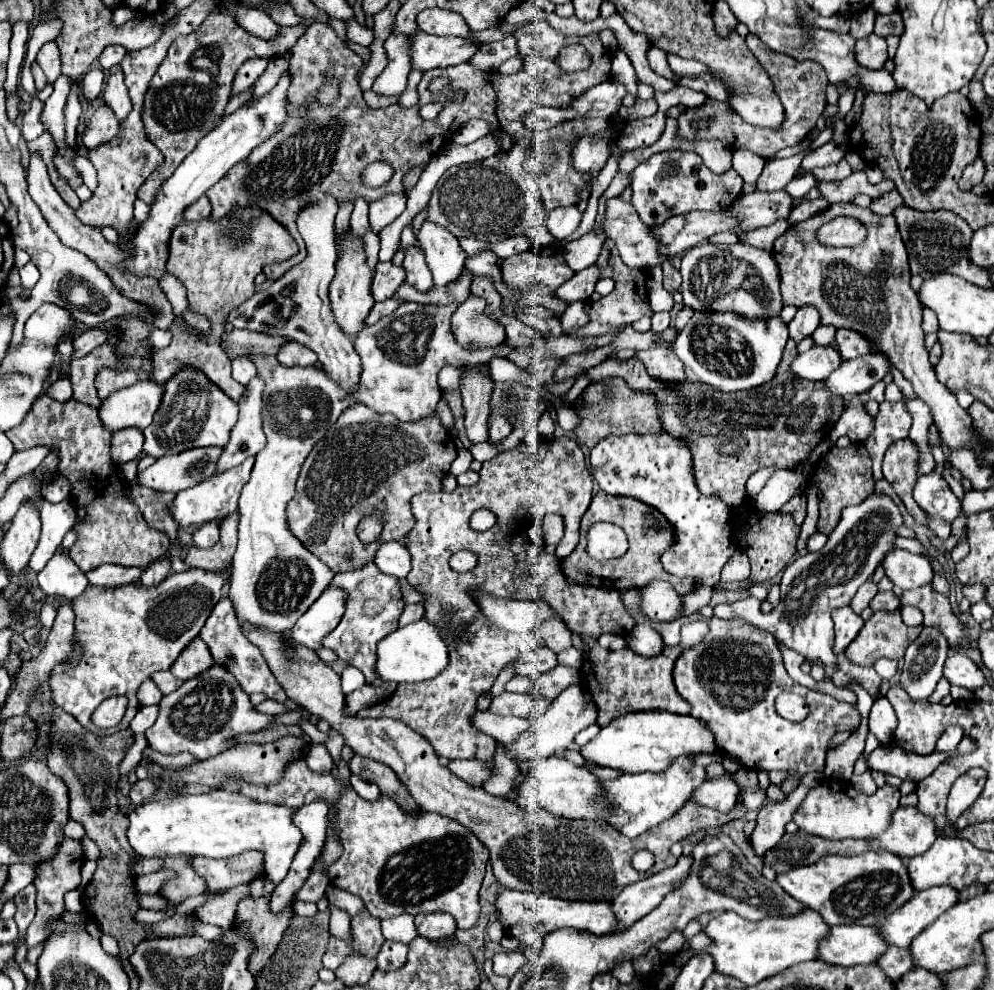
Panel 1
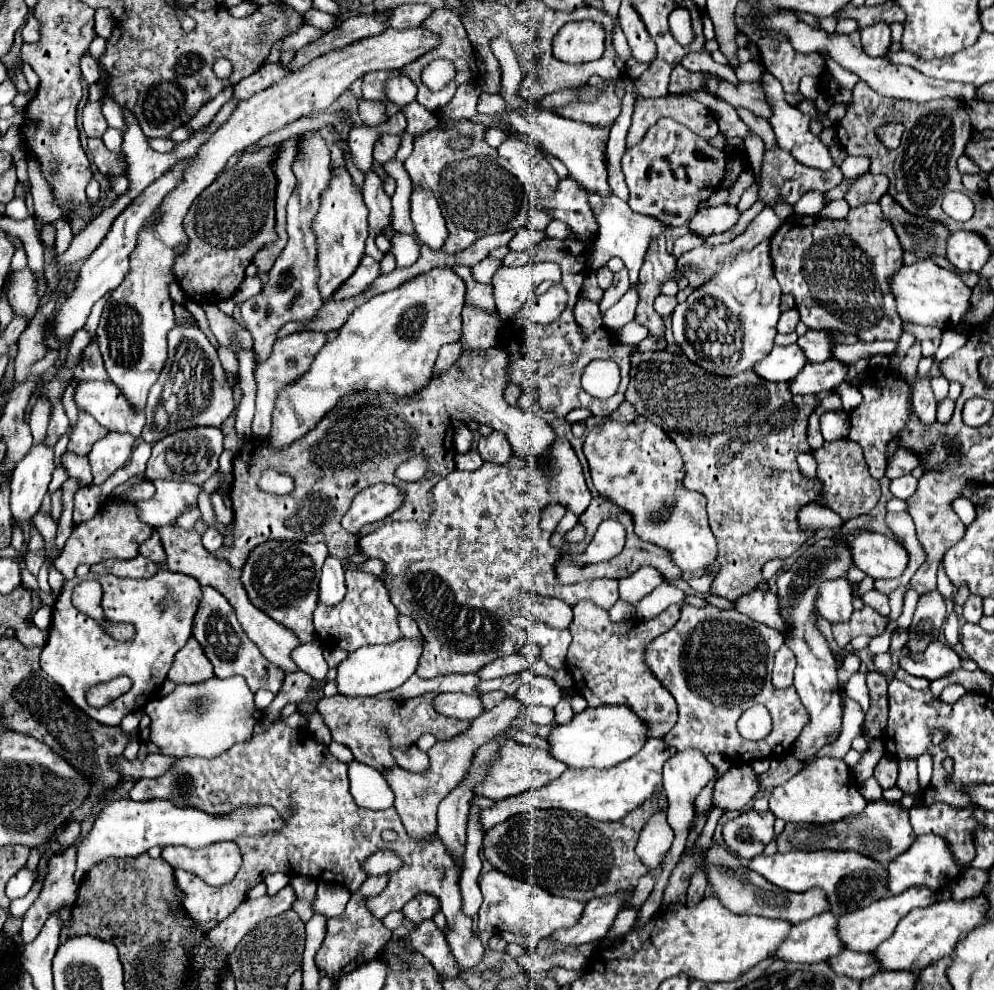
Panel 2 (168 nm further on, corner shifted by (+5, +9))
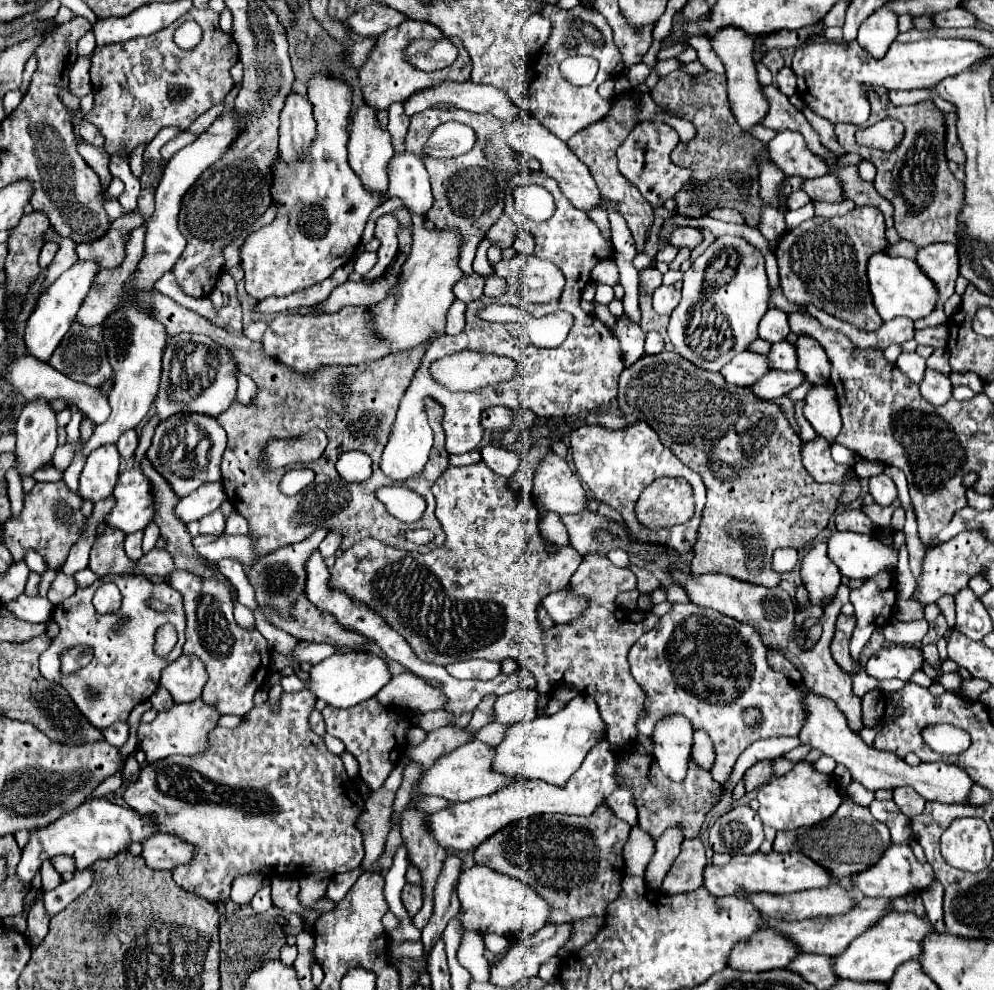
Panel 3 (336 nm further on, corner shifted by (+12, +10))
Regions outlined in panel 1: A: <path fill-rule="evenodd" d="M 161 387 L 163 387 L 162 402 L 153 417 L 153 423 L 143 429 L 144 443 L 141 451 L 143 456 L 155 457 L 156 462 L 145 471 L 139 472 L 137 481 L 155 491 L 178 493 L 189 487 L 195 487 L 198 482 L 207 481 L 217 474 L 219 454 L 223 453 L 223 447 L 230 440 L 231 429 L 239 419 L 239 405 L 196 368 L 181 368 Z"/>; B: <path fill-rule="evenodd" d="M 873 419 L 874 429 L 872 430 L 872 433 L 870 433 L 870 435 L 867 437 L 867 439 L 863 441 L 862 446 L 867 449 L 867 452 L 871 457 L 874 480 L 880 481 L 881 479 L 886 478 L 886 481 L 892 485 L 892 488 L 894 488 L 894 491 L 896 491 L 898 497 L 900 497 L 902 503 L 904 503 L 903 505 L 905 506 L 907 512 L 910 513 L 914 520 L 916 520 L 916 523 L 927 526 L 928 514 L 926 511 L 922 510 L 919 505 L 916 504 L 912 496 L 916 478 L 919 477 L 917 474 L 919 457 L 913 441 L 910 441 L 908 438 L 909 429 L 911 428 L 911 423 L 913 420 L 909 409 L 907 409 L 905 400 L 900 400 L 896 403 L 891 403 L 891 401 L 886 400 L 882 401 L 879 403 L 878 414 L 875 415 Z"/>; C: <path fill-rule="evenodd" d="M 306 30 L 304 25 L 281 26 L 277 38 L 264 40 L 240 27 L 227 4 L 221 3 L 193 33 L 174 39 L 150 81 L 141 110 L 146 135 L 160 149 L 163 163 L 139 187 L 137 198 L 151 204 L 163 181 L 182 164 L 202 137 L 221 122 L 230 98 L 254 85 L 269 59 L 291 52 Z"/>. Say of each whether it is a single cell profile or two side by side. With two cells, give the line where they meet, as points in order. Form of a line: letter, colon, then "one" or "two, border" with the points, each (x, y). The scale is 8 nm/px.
A: two, border (222, 448), (218, 445), (192, 447), (174, 454), (166, 454), (156, 459)
B: two, border (907, 437), (896, 440), (885, 451), (881, 460), (883, 477)
C: two, border (267, 60), (259, 57), (246, 60), (235, 72), (231, 84), (231, 96)

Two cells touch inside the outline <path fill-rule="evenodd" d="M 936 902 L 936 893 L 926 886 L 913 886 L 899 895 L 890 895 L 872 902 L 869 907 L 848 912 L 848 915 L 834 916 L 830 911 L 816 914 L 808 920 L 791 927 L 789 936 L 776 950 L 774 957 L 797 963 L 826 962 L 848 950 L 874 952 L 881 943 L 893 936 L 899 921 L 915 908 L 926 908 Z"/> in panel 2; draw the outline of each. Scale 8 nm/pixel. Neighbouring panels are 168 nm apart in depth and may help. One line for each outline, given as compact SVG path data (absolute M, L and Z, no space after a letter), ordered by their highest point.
M913 886L899 895L890 895L872 902L869 907L838 916L839 933L846 949L858 952L874 952L881 943L893 936L899 921L915 908L926 908L936 902L936 893L926 886Z
M827 911L794 924L774 957L797 963L818 963L840 956L845 949L838 916Z

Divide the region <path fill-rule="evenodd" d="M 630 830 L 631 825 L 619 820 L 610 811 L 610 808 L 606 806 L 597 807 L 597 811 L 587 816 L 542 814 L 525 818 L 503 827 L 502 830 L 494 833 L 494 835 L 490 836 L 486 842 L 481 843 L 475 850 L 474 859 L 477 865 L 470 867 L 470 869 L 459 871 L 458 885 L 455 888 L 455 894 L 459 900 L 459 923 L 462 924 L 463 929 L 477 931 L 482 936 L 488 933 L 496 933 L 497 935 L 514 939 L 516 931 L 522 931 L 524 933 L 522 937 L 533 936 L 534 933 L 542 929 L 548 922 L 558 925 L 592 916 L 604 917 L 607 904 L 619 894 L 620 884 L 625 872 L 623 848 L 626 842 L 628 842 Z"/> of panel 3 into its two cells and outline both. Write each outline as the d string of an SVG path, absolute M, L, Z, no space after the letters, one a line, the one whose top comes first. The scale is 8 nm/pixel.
M597 807L587 816L542 814L509 824L490 836L474 852L478 865L519 879L551 907L550 924L604 917L607 904L619 894L625 872L623 848L631 825L618 819L609 807Z
M485 865L460 870L455 894L459 900L459 923L463 929L477 931L482 936L496 933L514 939L514 933L522 931L522 937L529 937L549 922L551 907L537 891Z

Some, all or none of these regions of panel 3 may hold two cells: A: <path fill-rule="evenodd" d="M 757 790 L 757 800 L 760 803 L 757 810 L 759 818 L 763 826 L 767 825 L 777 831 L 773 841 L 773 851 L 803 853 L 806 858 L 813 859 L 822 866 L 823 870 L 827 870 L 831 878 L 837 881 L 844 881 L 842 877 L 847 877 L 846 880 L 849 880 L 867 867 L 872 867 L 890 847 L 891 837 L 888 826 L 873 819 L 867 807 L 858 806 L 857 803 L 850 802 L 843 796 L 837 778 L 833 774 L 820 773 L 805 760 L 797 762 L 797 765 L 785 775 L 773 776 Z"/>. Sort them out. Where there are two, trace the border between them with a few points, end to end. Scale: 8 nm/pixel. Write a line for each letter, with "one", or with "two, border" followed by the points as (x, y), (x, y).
A: two, border (845, 797), (828, 818), (813, 825), (777, 832)

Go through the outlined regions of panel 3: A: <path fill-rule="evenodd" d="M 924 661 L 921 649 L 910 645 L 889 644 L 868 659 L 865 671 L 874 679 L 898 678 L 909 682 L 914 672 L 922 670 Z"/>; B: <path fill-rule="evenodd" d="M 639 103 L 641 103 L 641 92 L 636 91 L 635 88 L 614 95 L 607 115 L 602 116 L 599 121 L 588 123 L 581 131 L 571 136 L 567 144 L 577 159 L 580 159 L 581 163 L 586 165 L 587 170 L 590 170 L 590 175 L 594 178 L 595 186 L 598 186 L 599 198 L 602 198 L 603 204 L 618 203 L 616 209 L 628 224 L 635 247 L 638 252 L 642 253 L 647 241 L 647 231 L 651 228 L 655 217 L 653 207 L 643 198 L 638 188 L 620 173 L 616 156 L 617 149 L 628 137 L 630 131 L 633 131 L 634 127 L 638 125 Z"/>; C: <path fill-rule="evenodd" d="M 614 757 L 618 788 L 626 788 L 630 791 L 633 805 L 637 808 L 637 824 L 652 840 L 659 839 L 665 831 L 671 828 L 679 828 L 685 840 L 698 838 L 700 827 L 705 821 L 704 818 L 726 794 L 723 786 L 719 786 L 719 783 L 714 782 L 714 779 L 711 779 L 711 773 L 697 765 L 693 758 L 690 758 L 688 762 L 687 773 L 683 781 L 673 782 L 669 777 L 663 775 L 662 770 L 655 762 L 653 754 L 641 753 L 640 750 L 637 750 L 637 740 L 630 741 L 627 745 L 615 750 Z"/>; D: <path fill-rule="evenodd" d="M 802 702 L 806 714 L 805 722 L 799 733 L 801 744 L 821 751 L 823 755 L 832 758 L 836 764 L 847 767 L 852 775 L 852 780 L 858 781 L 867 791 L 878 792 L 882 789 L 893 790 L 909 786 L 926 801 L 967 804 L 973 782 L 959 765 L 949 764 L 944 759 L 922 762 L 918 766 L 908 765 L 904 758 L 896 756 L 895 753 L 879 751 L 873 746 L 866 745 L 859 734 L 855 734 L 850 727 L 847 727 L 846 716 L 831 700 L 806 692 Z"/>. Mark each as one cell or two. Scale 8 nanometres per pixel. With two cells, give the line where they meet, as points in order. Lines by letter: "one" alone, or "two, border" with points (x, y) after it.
A: one
B: one
C: one
D: one

